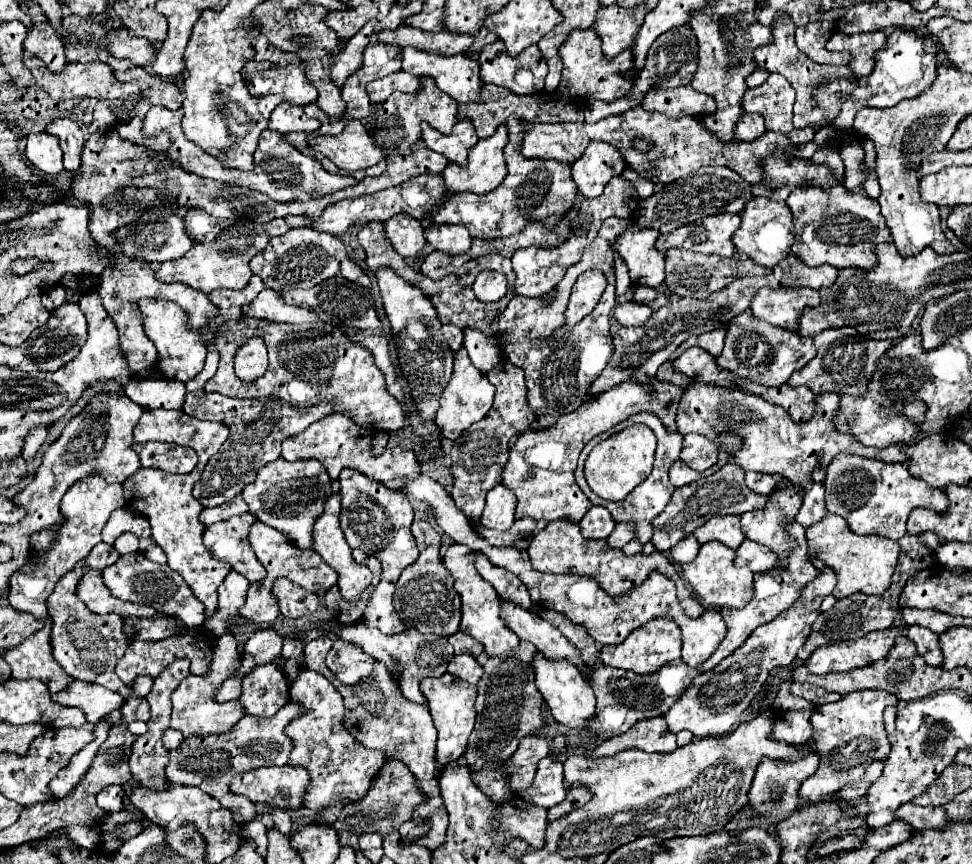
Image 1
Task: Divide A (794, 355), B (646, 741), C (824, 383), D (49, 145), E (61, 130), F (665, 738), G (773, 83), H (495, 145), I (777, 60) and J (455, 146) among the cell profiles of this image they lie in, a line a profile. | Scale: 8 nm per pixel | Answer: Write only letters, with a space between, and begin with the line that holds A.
A
B F
C
D
E
G
H
I
J

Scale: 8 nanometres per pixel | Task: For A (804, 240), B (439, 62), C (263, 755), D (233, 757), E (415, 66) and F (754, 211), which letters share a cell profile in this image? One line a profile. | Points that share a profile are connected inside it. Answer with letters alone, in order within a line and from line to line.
A
B E
C D
F

